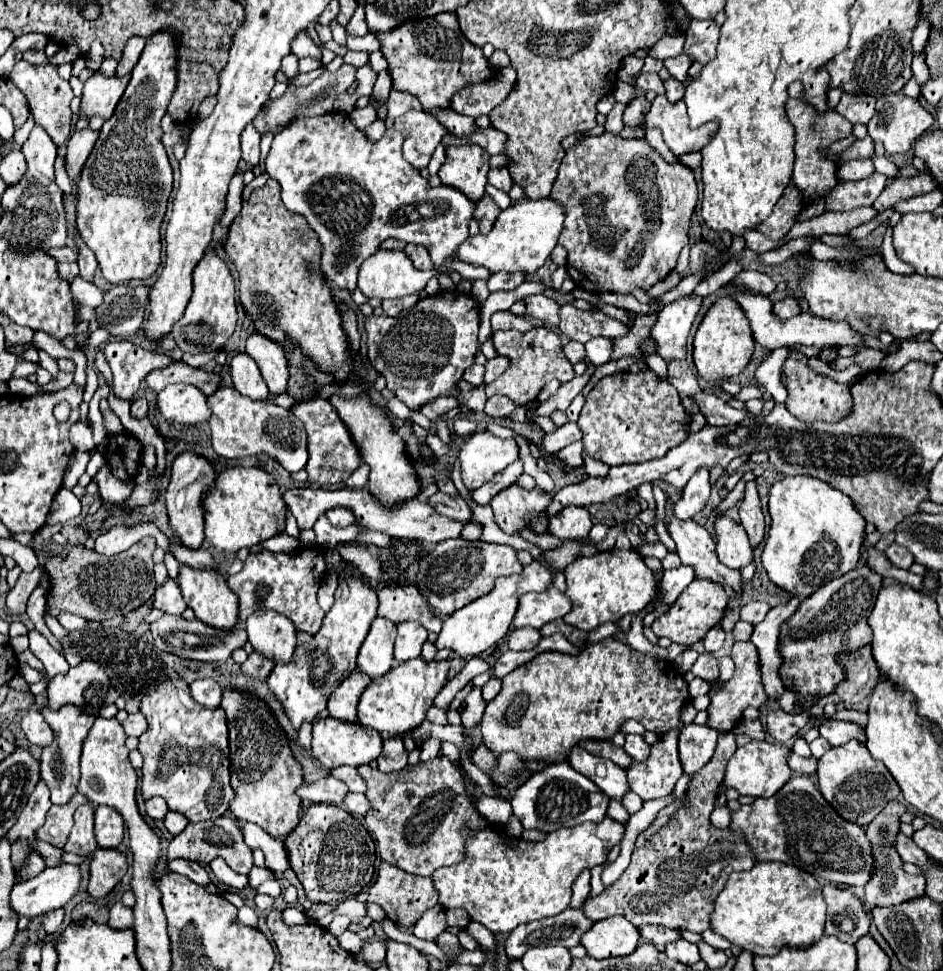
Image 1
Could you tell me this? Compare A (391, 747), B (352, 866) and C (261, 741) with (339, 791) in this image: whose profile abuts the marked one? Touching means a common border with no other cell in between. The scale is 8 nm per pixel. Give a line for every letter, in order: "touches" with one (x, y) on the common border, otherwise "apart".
A: apart
B: touches (324, 802)
C: touches (297, 794)

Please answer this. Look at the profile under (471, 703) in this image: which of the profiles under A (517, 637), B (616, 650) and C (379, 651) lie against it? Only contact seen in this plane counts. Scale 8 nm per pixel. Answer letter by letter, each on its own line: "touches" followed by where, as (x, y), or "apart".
A: apart
B: touches (482, 715)
C: apart

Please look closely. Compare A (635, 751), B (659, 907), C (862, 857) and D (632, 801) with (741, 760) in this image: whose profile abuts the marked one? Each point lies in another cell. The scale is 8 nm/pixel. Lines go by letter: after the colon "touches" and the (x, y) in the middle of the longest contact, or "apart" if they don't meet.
A: apart
B: touches (727, 764)
C: touches (776, 791)
D: apart

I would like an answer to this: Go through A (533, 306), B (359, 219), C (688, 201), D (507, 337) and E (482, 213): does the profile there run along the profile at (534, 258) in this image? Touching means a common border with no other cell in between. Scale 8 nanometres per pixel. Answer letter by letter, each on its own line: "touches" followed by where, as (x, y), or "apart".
A: apart
B: touches (470, 263)
C: touches (564, 215)
D: apart
E: touches (493, 224)

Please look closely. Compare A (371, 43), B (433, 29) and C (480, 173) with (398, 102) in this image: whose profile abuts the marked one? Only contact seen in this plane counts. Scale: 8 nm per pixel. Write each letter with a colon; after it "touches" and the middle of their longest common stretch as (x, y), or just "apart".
A: apart
B: touches (410, 93)
C: apart

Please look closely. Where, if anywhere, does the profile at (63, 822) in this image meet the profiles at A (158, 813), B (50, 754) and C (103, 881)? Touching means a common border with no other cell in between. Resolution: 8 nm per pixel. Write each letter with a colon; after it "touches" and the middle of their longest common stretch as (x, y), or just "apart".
A: apart
B: touches (67, 802)
C: apart

